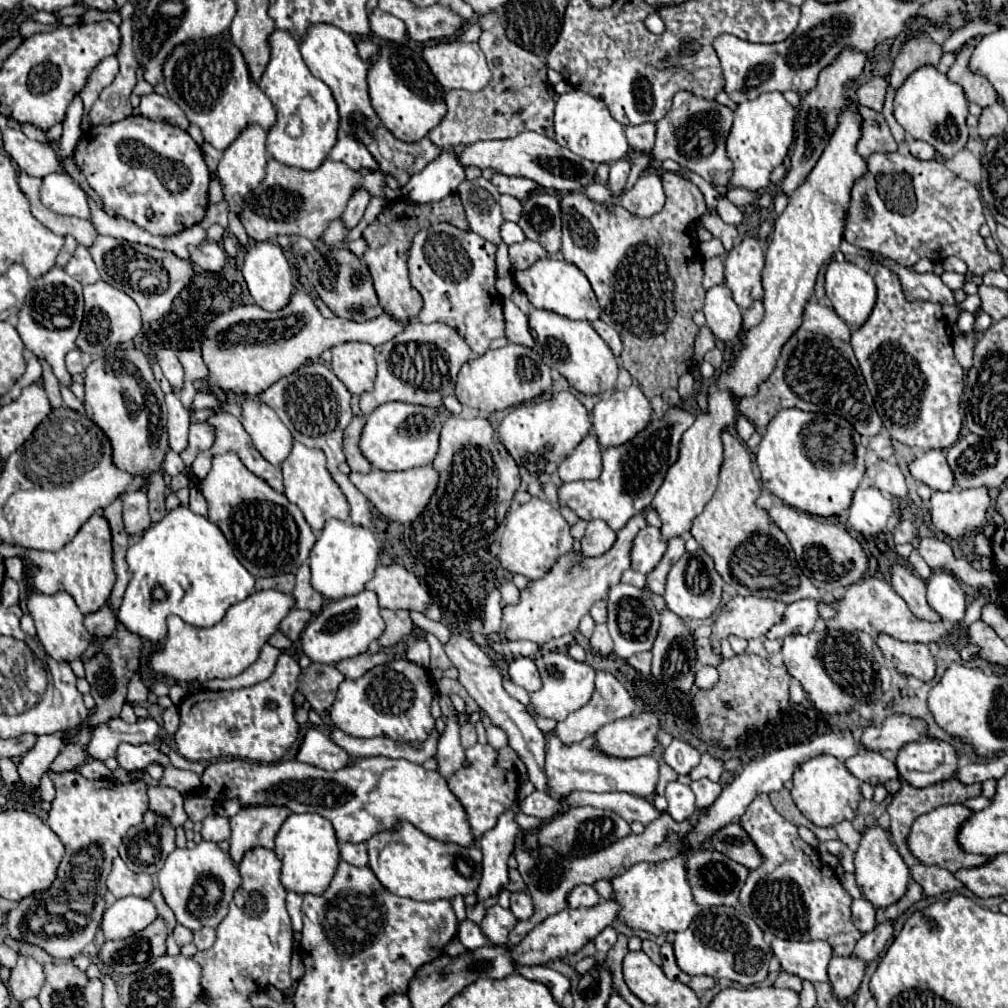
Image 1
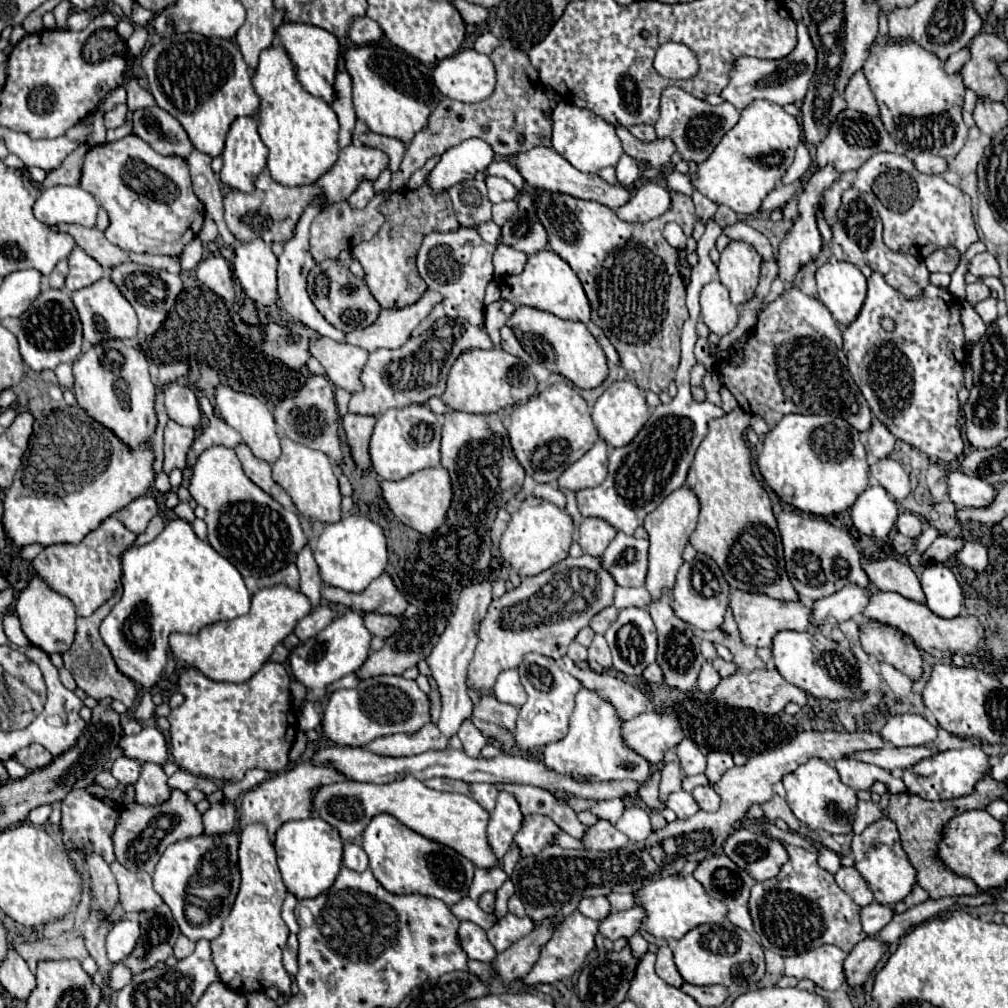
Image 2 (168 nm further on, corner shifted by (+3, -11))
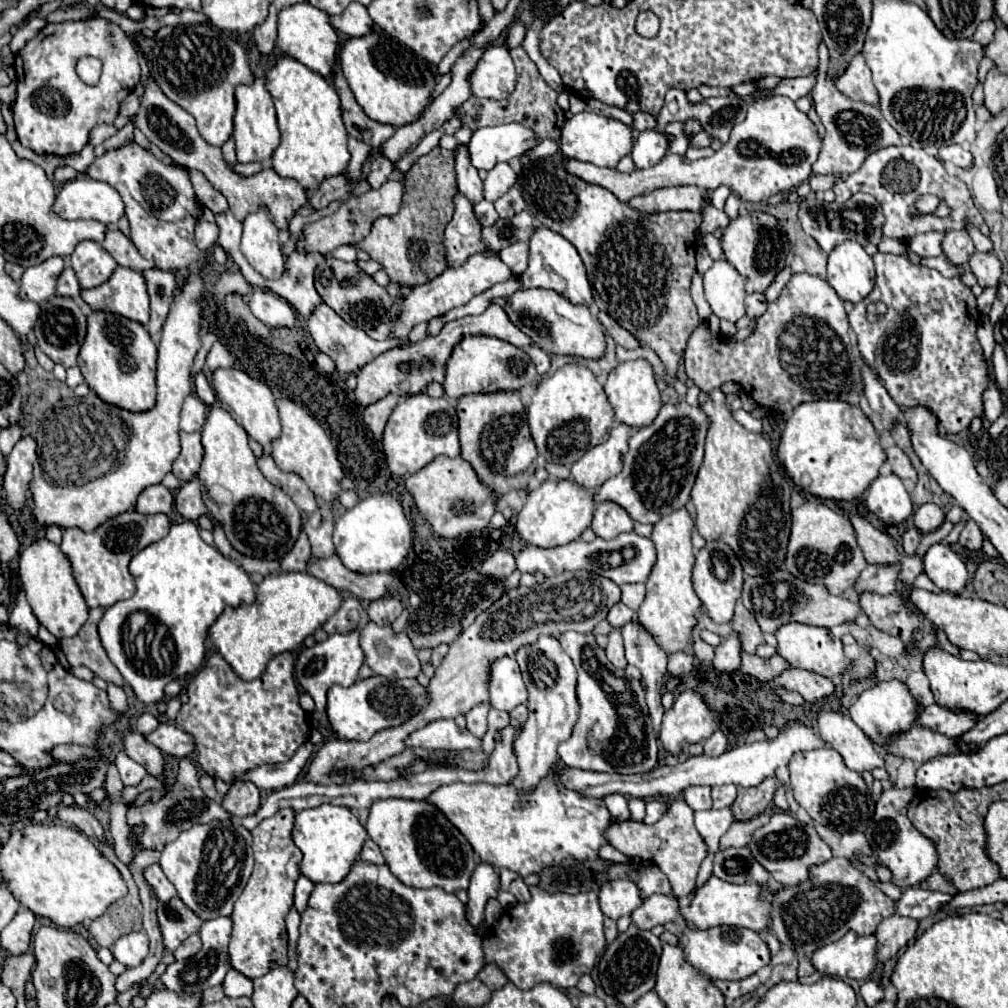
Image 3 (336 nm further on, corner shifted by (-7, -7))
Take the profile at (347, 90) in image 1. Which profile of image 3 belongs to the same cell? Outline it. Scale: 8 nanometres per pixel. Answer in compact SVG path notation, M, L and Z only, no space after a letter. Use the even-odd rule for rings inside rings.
M309 2L293 4L287 6L279 12L279 36L277 36L277 46L291 58L299 60L307 68L319 72L321 76L331 76L331 66L335 64L335 52L337 52L337 34L333 26L329 24L329 16L311 6Z

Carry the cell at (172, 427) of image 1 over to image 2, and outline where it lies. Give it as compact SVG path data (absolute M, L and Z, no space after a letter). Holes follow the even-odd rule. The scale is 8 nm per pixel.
M169 420L165 424L165 464L163 472L171 472L175 468L183 470L185 468L185 454L195 438L193 428L185 428L177 424L175 420Z

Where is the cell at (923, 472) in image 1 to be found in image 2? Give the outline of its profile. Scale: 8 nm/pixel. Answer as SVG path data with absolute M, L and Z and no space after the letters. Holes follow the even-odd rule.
M949 470L945 482L947 482L949 500L955 506L965 506L965 508L987 506L995 496L991 484L987 484L977 476L967 476L961 470Z

